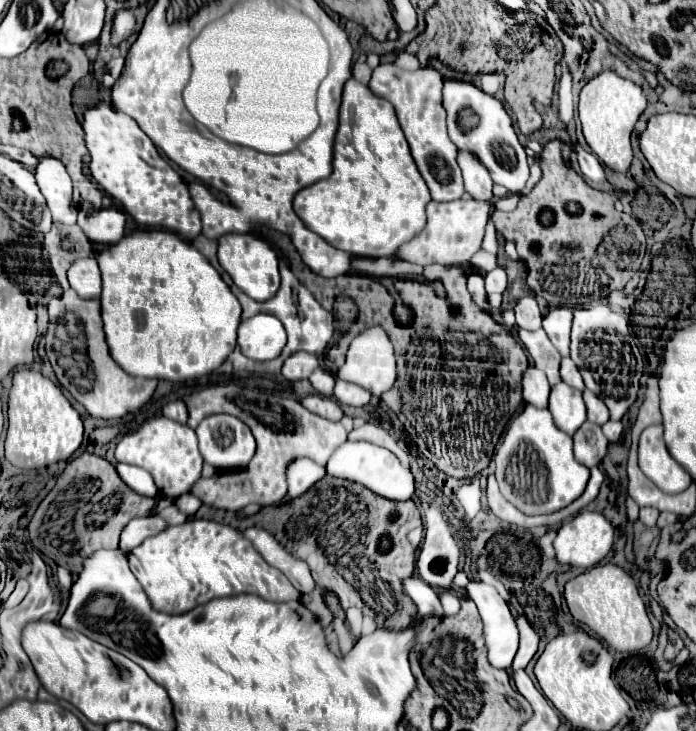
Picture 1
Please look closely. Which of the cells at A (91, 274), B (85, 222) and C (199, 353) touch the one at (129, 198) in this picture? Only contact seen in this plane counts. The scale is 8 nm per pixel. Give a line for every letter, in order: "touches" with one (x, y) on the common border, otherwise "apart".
A: apart
B: touches (121, 209)
C: touches (180, 235)

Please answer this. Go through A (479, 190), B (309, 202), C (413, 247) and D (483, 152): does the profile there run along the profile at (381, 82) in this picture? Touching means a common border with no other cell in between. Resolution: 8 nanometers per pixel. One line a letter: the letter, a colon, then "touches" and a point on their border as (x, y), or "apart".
A: touches (461, 173)
B: touches (404, 137)
C: touches (448, 201)
D: touches (445, 117)

